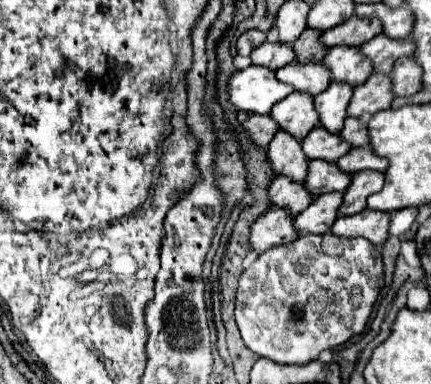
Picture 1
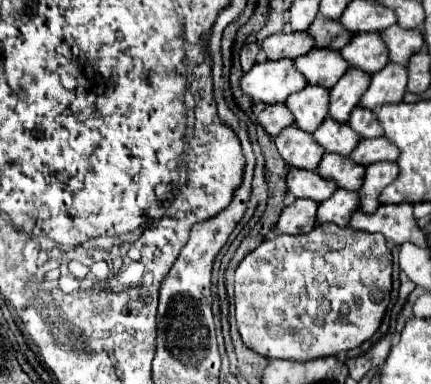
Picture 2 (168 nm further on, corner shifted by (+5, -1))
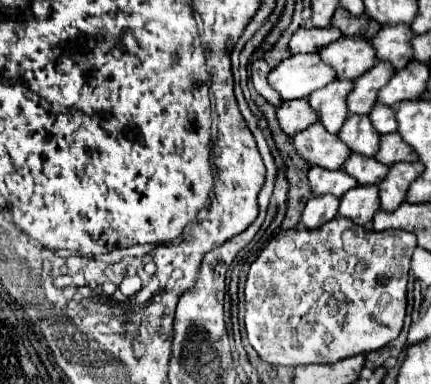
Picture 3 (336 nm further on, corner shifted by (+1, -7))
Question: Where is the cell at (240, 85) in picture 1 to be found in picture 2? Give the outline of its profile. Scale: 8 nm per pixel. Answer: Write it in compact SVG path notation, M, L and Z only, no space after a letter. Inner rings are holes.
M284 58L284 62L254 64L240 80L242 92L250 96L252 102L262 104L284 102L290 94L302 90L304 86L304 76L292 70L292 60L288 58Z

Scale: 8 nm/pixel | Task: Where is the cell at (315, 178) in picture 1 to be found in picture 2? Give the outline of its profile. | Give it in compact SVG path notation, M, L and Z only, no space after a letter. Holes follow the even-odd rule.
M324 154L316 172L324 180L334 180L336 186L344 190L358 190L360 182L364 180L364 166L356 166L340 154Z

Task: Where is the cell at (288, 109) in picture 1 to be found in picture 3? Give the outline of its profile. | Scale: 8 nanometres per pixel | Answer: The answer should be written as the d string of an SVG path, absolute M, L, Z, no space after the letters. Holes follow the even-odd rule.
M334 80L324 88L312 92L312 96L308 98L310 106L316 112L320 112L320 122L332 134L338 134L348 118L346 98L352 92L352 88L354 88L352 80Z

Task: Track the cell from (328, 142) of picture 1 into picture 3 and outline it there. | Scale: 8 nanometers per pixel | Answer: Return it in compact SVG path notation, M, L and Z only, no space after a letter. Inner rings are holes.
M350 114L338 136L348 144L352 152L358 154L374 156L380 150L380 134L376 132L368 116Z

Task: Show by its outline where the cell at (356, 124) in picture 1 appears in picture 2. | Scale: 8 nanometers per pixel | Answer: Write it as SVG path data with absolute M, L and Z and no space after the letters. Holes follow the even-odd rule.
M358 106L352 110L348 126L362 138L378 138L384 134L376 122L376 114L372 110L360 110Z

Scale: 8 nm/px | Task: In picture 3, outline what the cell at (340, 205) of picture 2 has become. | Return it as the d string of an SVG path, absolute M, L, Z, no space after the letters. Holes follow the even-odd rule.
M356 186L342 196L340 216L356 220L356 224L370 224L374 214L380 210L378 186Z

